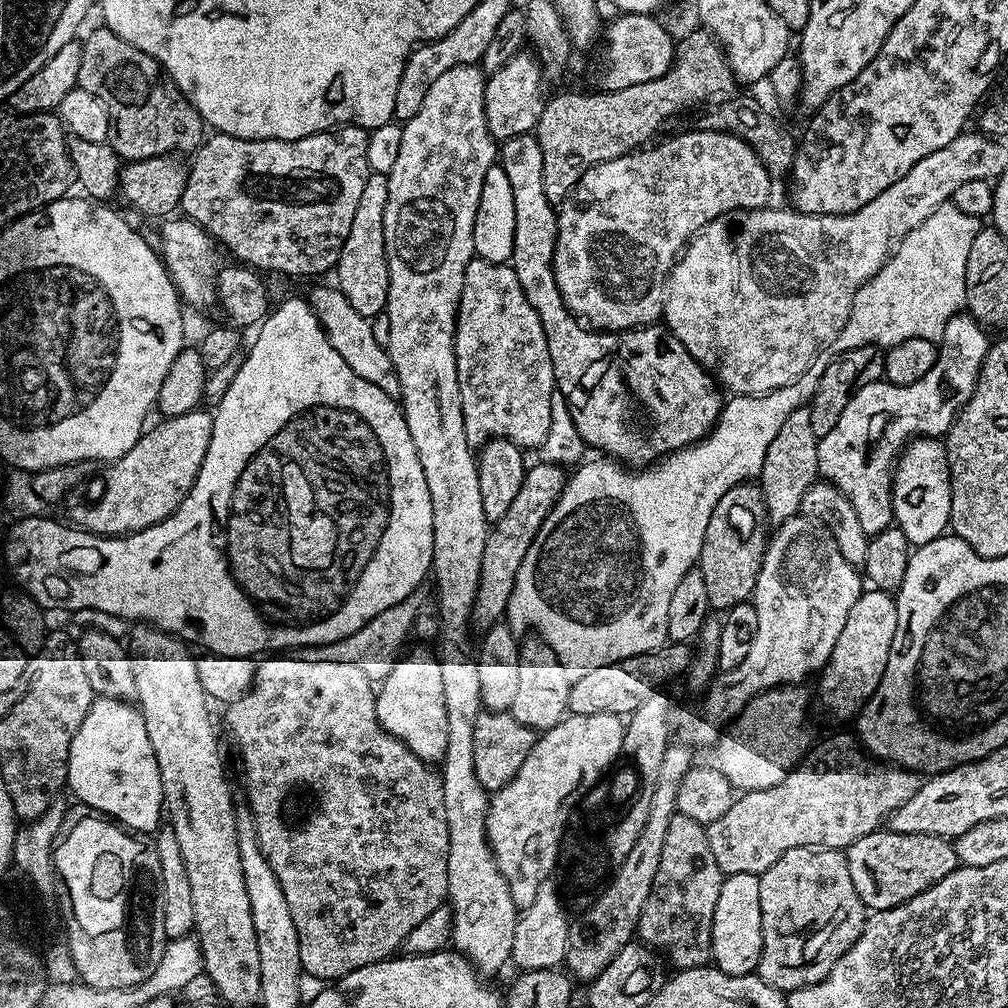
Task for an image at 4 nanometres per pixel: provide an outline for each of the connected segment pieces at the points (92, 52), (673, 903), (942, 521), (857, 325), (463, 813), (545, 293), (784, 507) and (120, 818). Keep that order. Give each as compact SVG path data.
M97 26L85 40L82 40L84 57L82 70L78 70L78 87L90 90L94 98L102 98L110 114L110 143L119 154L121 161L145 160L155 156L195 153L206 139L206 125L194 106L176 88L176 83L168 77L160 63L150 54L142 54L130 42L122 42L118 34L103 26Z
M673 814L668 823L666 838L662 842L662 858L658 862L658 874L654 874L646 906L642 906L642 914L638 918L636 936L649 948L667 957L669 961L672 959L677 969L703 968L711 965L714 906L718 906L718 890L722 890L725 875L718 862L714 862L705 825L694 822L694 818Z
M928 438L917 448L903 449L894 468L892 514L895 527L906 534L909 545L934 542L945 535L952 519L952 478L948 474L948 453L943 443Z
M950 202L934 210L930 218L926 218L896 245L886 263L858 290L852 303L852 313L834 341L835 351L843 354L864 344L875 344L887 350L907 340L943 340L946 322L965 307L966 258L970 258L970 242L974 242L974 234L978 234L981 227L981 221L975 220L970 214L962 214L962 210Z
M464 656L440 660L442 690L448 715L448 745L442 761L442 787L448 819L448 894L452 910L451 947L472 961L477 972L496 972L512 959L514 930L518 909L512 897L512 886L498 871L496 853L488 845L489 793L474 774L472 731L482 711L478 686L478 663Z
M529 134L503 141L498 148L498 163L506 170L510 186L514 186L514 250L510 261L518 282L534 310L540 315L544 333L548 339L552 359L552 375L558 391L568 400L568 412L585 445L601 448L601 453L628 466L636 466L639 460L651 461L661 455L660 448L652 444L652 432L660 428L660 440L668 450L687 445L692 436L703 437L707 426L715 425L721 411L721 389L707 368L696 361L664 326L629 328L626 332L589 330L564 307L558 282L554 282L552 248L556 244L557 209L546 198L542 182L542 146L535 135Z
M811 407L794 410L782 430L774 434L774 442L766 450L762 470L758 477L758 487L764 495L764 510L769 521L780 524L788 520L797 511L801 511L804 495L811 484L818 479L818 437L814 426L810 426Z
M100 702L93 703L72 739L66 784L82 803L96 811L93 813L103 814L133 833L152 834L162 824L160 811L163 813L166 808L164 787L146 726L143 719L135 719L115 716Z

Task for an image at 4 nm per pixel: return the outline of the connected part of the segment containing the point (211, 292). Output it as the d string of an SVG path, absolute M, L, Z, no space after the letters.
M168 218L160 228L160 244L158 252L168 269L168 277L180 293L181 301L192 308L208 308L217 303L216 277L222 267L220 256L216 253L217 241L209 236L202 226L187 218Z

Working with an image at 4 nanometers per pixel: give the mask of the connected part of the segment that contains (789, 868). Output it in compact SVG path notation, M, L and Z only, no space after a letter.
M791 848L760 873L759 878L764 935L758 969L760 977L785 994L826 978L836 965L836 959L858 942L866 919L864 903L862 898L858 898L858 890L854 890L854 882L850 878L847 855L831 848Z

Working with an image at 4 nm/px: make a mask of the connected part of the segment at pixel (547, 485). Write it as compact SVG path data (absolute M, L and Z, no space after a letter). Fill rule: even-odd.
M536 462L524 473L522 490L518 490L517 497L510 504L510 510L502 514L498 523L491 525L486 546L482 550L482 570L478 578L478 590L472 603L472 614L470 617L473 625L488 630L497 622L503 621L504 611L508 603L513 603L518 592L518 581L520 578L520 567L522 558L530 550L538 530L544 519L550 514L550 510L560 499L566 483L566 472L561 466Z

